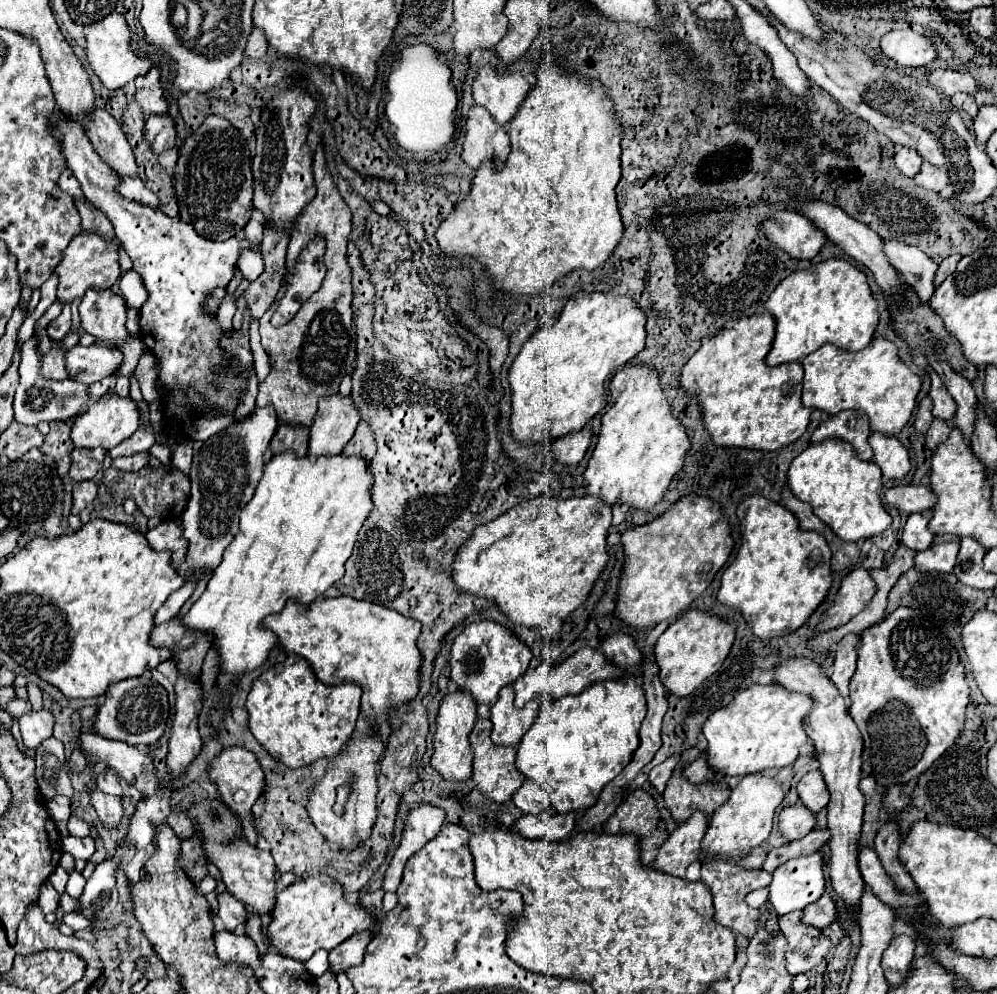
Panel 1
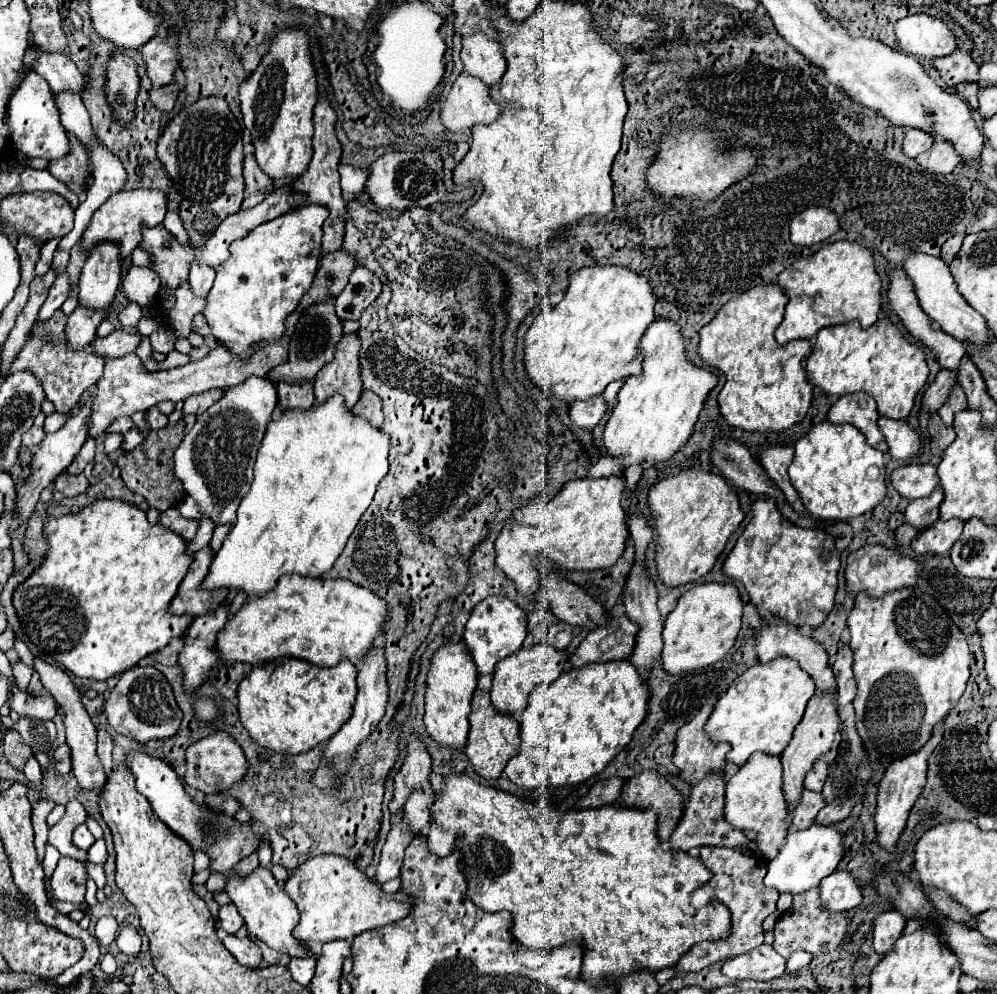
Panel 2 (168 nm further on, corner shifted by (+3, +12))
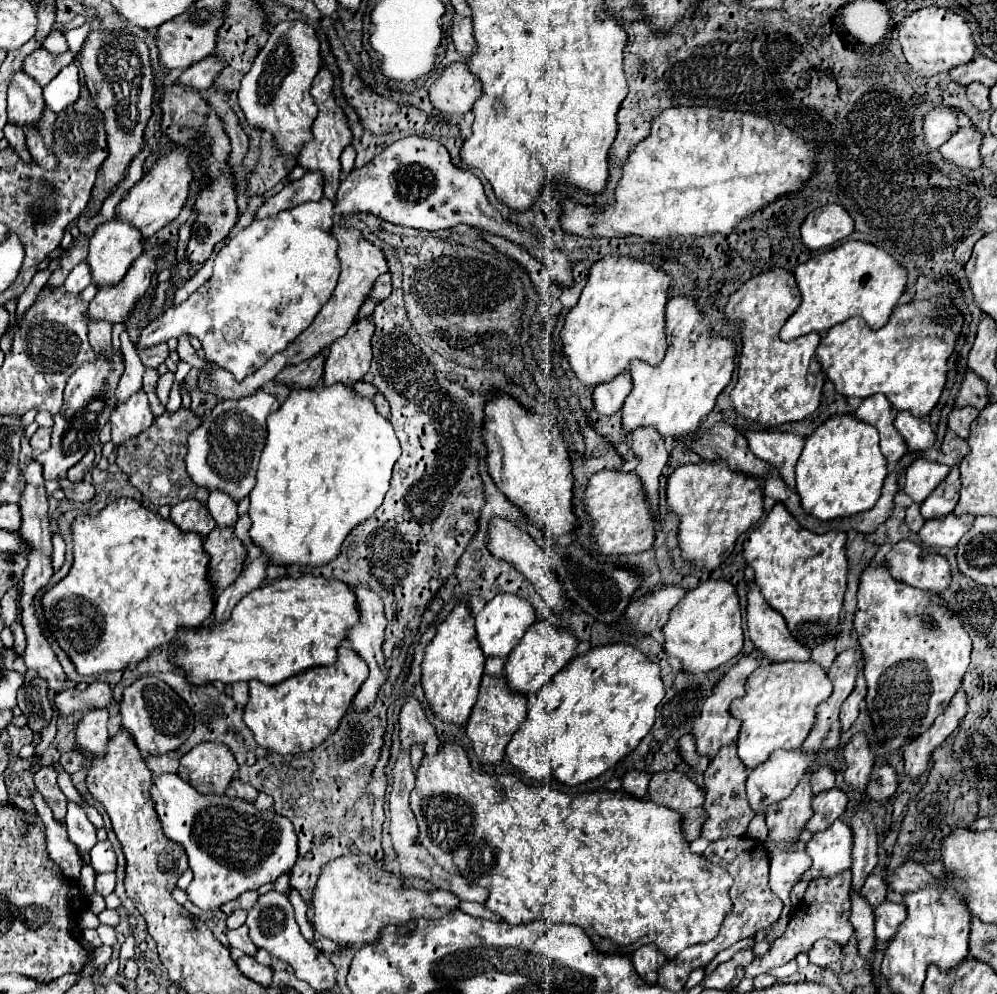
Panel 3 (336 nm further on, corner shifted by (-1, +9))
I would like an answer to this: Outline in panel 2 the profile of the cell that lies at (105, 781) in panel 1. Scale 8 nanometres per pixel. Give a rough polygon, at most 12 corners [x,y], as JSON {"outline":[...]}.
{"outline":[[98,729],[98,757],[106,775],[114,769],[112,737]]}

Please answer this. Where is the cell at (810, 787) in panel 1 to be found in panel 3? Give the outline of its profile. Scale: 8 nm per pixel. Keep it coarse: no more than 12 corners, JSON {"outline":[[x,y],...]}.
{"outline":[[818,768],[810,776],[812,794],[834,788],[836,774]]}

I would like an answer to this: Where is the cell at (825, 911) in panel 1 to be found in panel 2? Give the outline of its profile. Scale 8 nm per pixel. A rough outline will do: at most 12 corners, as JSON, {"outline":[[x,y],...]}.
{"outline":[[846,871],[824,877],[822,909],[846,911],[862,901]]}

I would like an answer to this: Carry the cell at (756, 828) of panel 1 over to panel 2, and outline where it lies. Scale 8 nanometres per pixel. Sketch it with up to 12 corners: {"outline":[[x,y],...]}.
{"outline":[[754,753],[726,781],[724,819],[758,833],[770,862],[786,837],[782,765]]}

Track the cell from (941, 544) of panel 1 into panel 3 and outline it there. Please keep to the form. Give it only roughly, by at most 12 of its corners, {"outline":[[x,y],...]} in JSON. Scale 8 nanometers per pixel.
{"outline":[[948,514],[926,520],[918,532],[930,548],[956,546],[974,516]]}

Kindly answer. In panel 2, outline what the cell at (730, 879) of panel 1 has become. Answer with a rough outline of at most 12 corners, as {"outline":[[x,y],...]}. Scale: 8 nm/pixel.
{"outline":[[702,847],[714,877],[692,893],[732,913],[724,941],[703,941],[676,971],[700,971],[764,943],[778,893],[762,883],[762,857]]}

